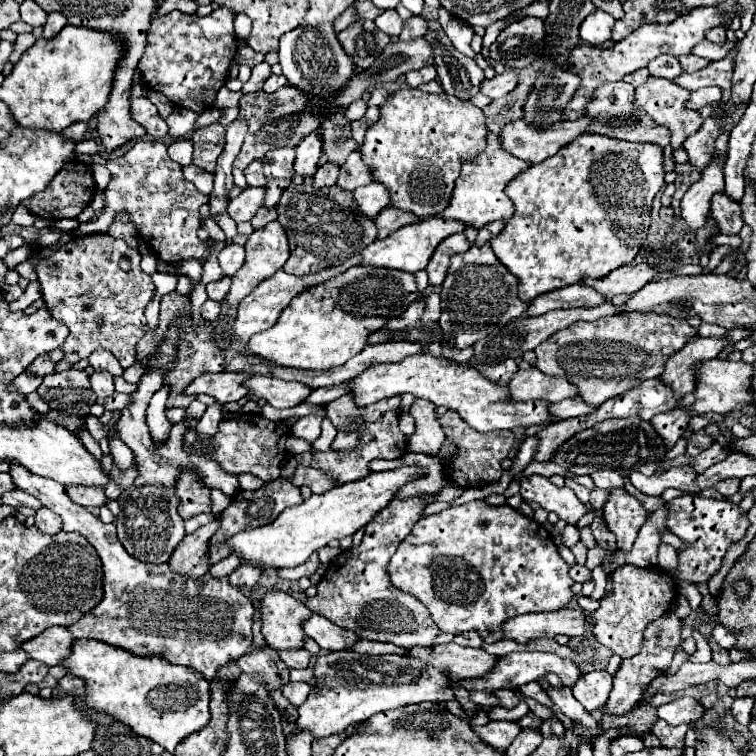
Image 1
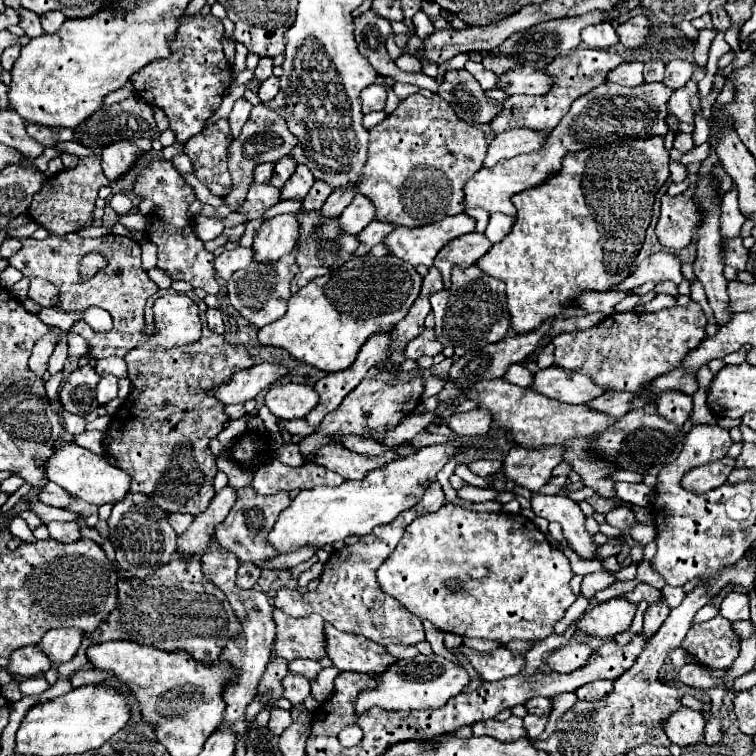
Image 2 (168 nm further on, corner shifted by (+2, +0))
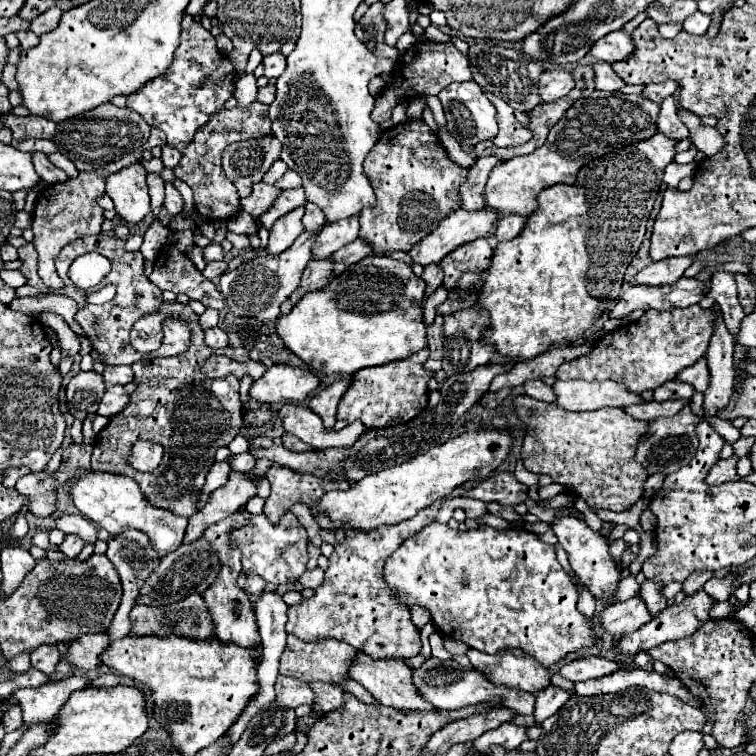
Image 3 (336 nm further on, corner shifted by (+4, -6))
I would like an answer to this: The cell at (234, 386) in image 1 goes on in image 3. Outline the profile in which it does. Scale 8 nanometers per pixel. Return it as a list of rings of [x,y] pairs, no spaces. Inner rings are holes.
[[[274,364],[260,380],[252,384],[250,396],[264,404],[300,404],[318,388],[318,384],[318,376],[308,370],[292,368],[288,364]]]

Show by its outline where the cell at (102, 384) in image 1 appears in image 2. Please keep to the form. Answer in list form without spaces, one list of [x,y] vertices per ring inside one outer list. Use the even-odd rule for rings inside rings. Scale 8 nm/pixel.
[[[104,376],[96,384],[96,400],[98,404],[108,404],[118,396],[118,380],[114,376]]]

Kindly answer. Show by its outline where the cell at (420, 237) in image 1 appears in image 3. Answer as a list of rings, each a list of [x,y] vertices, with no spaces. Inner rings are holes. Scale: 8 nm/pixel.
[[[458,208],[450,212],[446,220],[442,220],[438,228],[430,236],[426,236],[422,244],[416,244],[414,250],[410,250],[408,254],[416,264],[422,266],[440,262],[446,254],[450,254],[458,246],[488,236],[494,230],[496,220],[498,220],[498,212],[494,210],[468,212],[464,208]]]

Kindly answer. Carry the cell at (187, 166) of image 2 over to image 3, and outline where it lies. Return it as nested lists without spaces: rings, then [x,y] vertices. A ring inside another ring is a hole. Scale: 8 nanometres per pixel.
[[[170,144],[162,146],[162,162],[164,162],[164,166],[174,168],[174,166],[178,164],[180,156],[182,156],[182,152],[180,152],[180,150],[176,150],[174,146],[170,146]]]

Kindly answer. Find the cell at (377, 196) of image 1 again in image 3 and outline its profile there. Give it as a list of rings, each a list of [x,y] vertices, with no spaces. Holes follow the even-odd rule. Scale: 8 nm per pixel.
[[[358,216],[354,220],[342,220],[338,224],[326,224],[318,234],[312,246],[312,260],[322,260],[334,254],[344,244],[350,244],[358,238]]]

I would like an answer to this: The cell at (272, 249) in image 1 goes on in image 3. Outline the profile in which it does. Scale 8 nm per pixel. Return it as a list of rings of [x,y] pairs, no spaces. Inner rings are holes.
[[[304,206],[288,212],[286,216],[274,222],[274,226],[270,228],[270,242],[266,248],[270,254],[280,254],[288,250],[290,244],[294,244],[294,240],[304,232],[302,216],[304,216]]]

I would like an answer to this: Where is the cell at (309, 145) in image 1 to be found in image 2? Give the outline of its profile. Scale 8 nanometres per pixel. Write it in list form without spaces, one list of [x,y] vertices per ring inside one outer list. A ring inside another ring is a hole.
[[[298,164],[294,174],[290,176],[290,180],[284,184],[282,188],[282,198],[288,200],[288,198],[304,198],[308,194],[308,190],[312,188],[312,182],[314,182],[314,176],[310,172],[310,168],[306,164]]]

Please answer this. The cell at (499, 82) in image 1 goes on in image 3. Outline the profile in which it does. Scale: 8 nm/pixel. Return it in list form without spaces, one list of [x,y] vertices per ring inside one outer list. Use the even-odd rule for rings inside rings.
[[[554,68],[554,70],[546,70],[540,76],[540,96],[544,102],[554,102],[560,100],[562,96],[566,96],[570,90],[574,88],[574,78],[570,72]]]

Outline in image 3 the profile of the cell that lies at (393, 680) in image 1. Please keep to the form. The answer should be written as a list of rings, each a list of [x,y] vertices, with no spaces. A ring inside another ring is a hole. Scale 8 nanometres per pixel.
[[[430,658],[424,662],[422,668],[414,670],[414,684],[418,684],[418,690],[430,704],[434,704],[436,710],[460,710],[466,706],[476,706],[480,702],[500,702],[506,708],[512,708],[520,714],[532,714],[534,712],[534,694],[516,690],[516,688],[506,688],[506,686],[496,686],[492,684],[482,672],[476,668],[464,668],[454,660],[438,660]]]

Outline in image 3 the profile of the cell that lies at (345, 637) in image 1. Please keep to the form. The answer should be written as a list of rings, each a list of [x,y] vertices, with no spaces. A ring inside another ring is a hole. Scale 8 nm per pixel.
[[[358,652],[356,662],[350,666],[350,676],[360,682],[382,706],[390,706],[396,710],[434,710],[430,702],[422,698],[418,688],[412,682],[412,668],[400,660],[374,660],[364,652]]]

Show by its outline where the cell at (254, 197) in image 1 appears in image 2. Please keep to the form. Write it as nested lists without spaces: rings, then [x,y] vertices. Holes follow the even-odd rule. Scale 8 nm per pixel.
[[[250,184],[248,196],[244,204],[238,208],[240,214],[244,214],[248,220],[262,218],[262,214],[274,206],[280,200],[280,190],[272,184]]]

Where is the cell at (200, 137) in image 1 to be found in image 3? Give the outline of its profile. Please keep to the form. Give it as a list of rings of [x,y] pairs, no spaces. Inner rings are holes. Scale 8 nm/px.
[[[252,102],[246,108],[236,106],[232,110],[224,108],[224,110],[216,112],[208,120],[208,124],[202,126],[194,134],[194,140],[182,152],[182,160],[174,168],[174,174],[176,174],[176,178],[184,180],[192,188],[194,208],[202,218],[206,218],[206,220],[230,220],[230,218],[238,216],[240,198],[238,198],[238,192],[236,192],[234,184],[226,178],[226,174],[224,174],[224,170],[220,166],[222,152],[232,142],[262,138],[262,136],[268,136],[270,132],[272,130],[270,130],[270,118],[268,118],[268,104]]]

